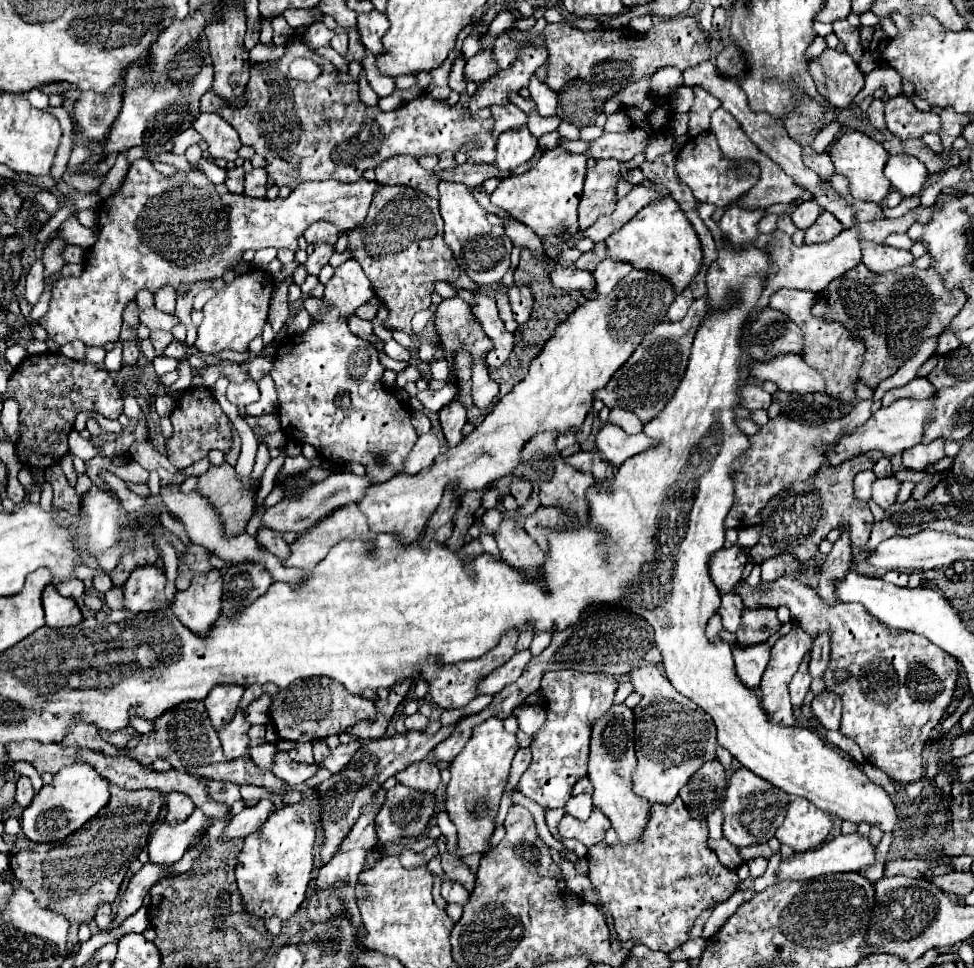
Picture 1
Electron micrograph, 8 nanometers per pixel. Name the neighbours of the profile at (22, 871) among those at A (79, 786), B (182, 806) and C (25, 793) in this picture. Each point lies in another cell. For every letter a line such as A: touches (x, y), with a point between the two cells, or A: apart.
A: touches (74, 831)
B: touches (163, 807)
C: apart

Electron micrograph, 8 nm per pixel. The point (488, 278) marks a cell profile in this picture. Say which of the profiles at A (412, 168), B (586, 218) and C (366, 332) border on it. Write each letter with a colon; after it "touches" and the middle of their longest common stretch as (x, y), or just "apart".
A: touches (438, 189)
B: apart
C: apart

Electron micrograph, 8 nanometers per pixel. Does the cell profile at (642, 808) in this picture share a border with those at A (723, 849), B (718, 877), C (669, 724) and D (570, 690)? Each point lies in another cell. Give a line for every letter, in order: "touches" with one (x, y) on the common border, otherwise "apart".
A: apart
B: touches (642, 830)
C: touches (636, 762)
D: touches (589, 736)

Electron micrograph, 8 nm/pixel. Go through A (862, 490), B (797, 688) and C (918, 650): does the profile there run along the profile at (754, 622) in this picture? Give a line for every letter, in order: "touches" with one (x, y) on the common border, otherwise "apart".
A: apart
B: apart
C: touches (760, 607)

